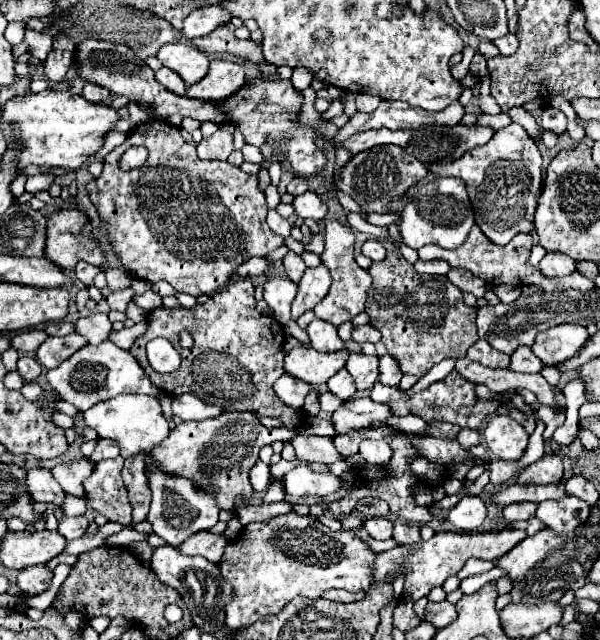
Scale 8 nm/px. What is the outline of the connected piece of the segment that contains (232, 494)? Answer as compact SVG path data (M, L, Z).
M227 411L217 419L205 421L183 421L179 423L161 445L151 453L157 469L161 473L179 475L193 481L201 491L215 495L219 509L235 511L235 497L249 499L253 495L249 483L251 457L259 459L259 451L273 441L286 441L294 438L296 431L287 428L267 429L259 423L255 413L249 411Z

